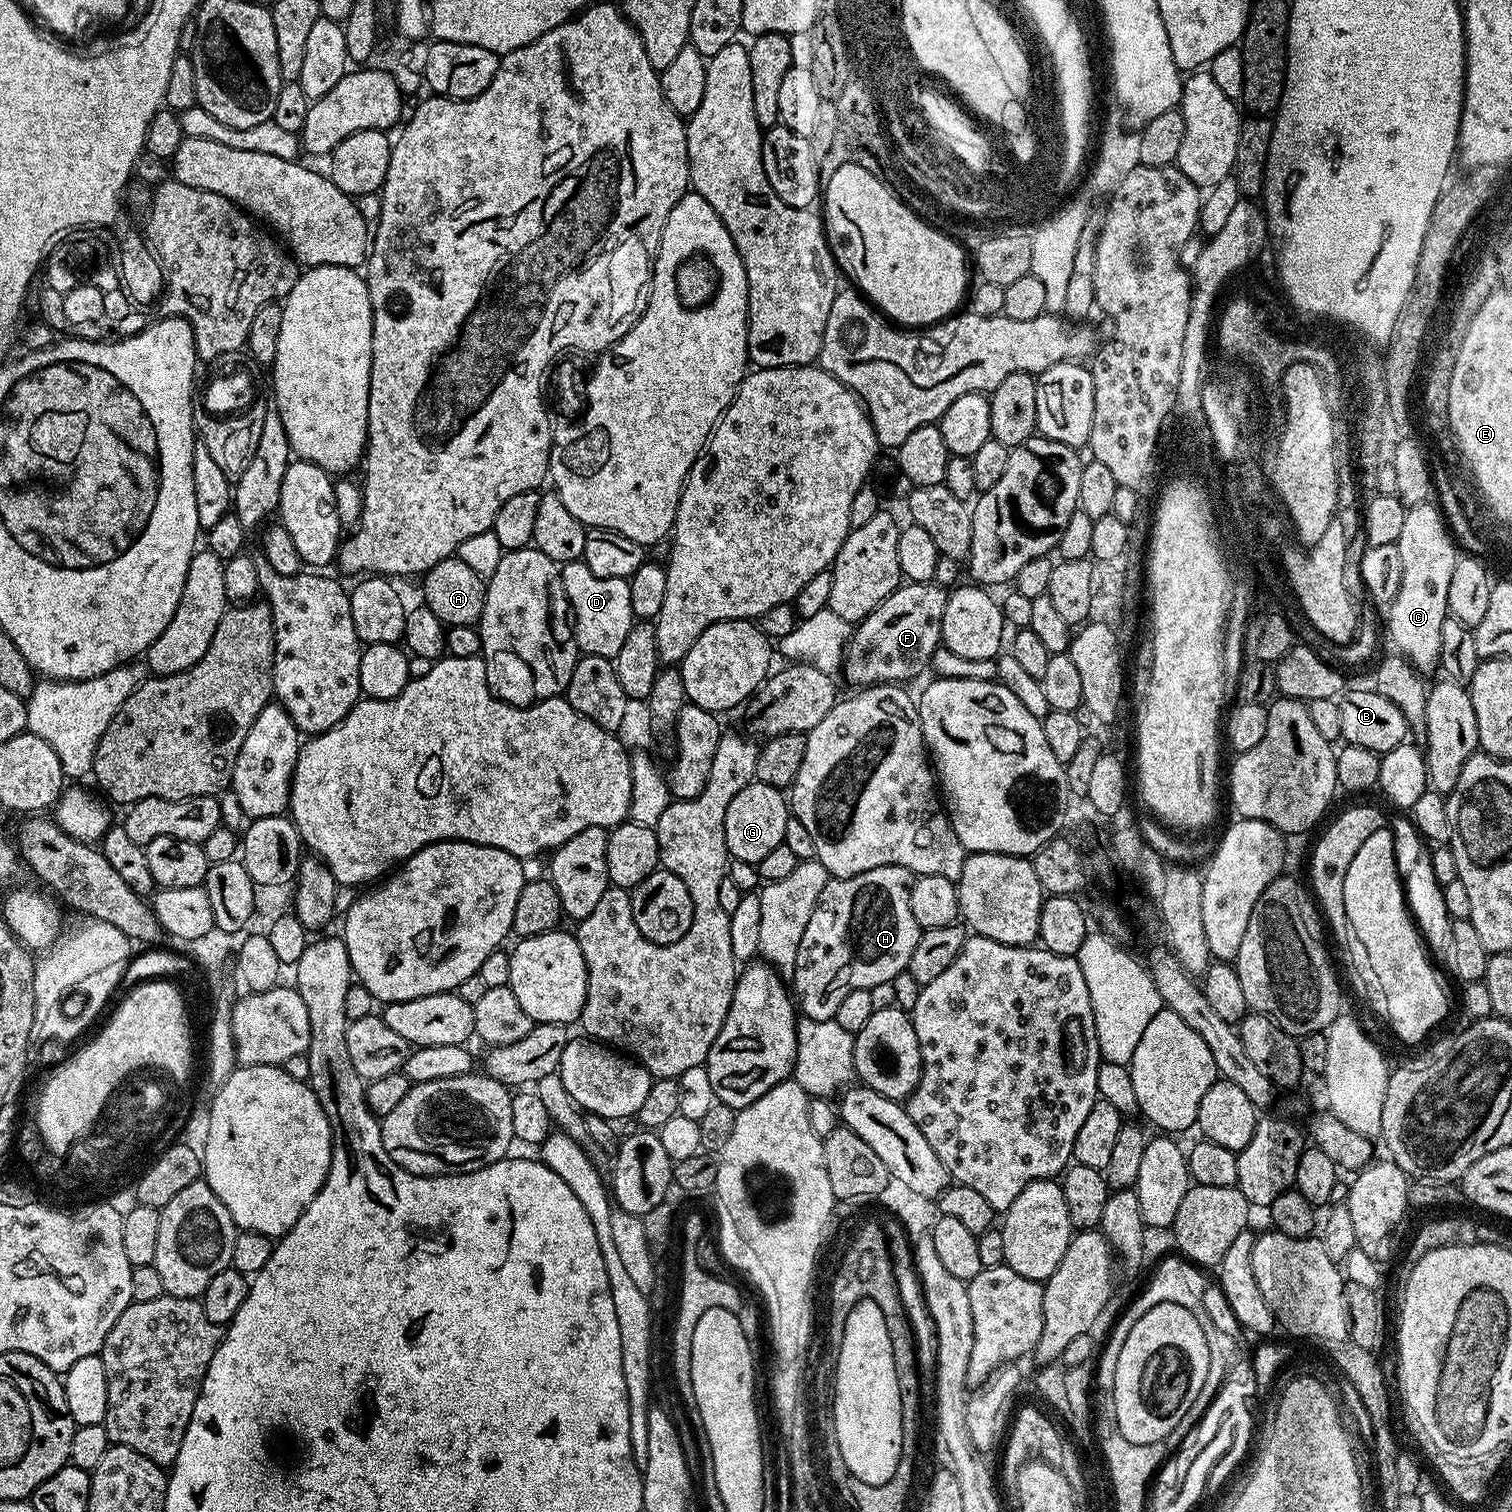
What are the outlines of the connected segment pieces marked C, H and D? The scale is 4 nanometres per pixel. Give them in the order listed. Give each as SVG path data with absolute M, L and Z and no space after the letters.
M1435 503L1414 505L1406 511L1406 523L1396 539L1402 557L1402 586L1388 612L1388 632L1404 656L1421 674L1440 668L1442 622L1450 619L1450 577L1458 559L1458 545L1445 523L1444 513Z
M893 864L878 866L845 880L829 879L814 906L814 914L810 914L810 923L802 933L802 942L798 942L798 958L794 962L794 974L790 977L799 1011L807 1019L833 1019L842 998L846 998L850 990L870 990L879 984L890 984L897 974L907 969L910 954L914 954L914 946L918 946L922 931L914 918L914 910L910 910L913 879L913 873Z
M583 559L571 560L570 563L563 565L560 574L565 596L571 608L579 651L586 656L616 657L634 623L630 610L630 586L627 580L598 578L598 574L593 574Z

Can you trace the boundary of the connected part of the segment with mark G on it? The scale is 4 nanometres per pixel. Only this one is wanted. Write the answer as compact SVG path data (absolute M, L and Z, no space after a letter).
M753 782L746 785L738 794L734 794L734 802L726 810L726 846L728 855L733 860L750 862L758 865L774 846L784 843L786 822L790 815L790 804L781 789Z

